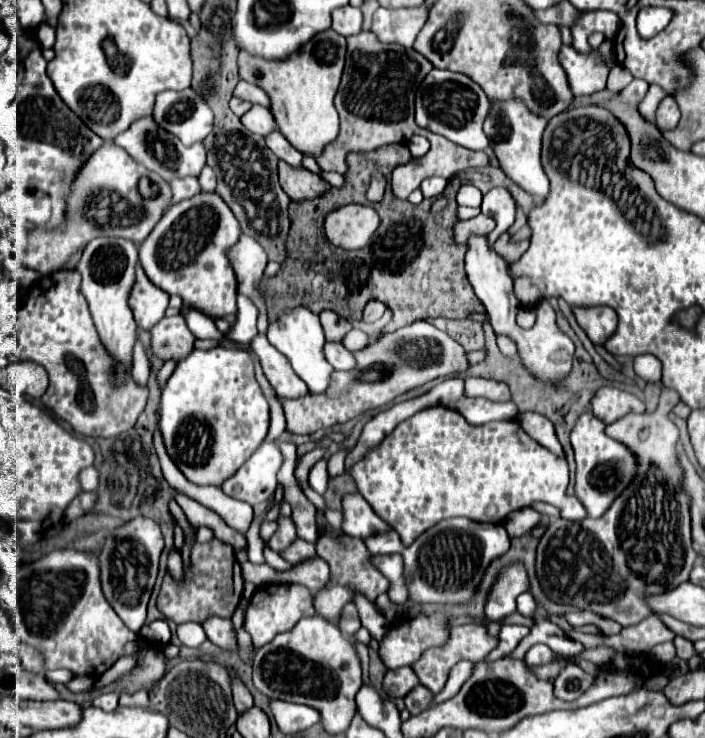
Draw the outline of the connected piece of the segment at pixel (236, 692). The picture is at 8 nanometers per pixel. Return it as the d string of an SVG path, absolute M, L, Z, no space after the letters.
M227 669L227 671L231 675L231 691L233 691L233 701L235 701L237 713L243 713L253 705L253 697L251 697L249 689L243 685L243 681L239 679L239 675L233 673L231 669Z

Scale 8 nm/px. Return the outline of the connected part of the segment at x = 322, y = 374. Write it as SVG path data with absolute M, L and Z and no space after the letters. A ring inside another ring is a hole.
M295 307L291 311L285 311L273 323L269 323L267 339L277 351L281 351L291 361L293 371L307 383L311 393L323 393L327 389L333 367L323 357L325 335L317 315L307 311L307 307Z

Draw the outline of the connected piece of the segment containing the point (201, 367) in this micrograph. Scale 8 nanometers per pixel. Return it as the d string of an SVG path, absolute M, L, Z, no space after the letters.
M215 347L209 351L195 349L175 367L173 375L169 377L161 393L159 417L167 453L187 477L187 481L195 485L221 487L223 481L229 479L251 453L255 453L269 429L269 405L255 379L251 355L231 347Z

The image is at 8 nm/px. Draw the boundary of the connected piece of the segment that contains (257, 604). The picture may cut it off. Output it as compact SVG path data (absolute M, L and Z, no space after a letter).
M271 583L271 585L263 585L263 589L259 587L255 591L255 595L251 597L247 613L245 613L245 629L249 631L249 635L253 639L253 645L255 647L263 647L275 635L291 631L295 627L295 623L301 617L307 617L307 615L315 615L311 591L307 587L303 587L303 585L285 585L285 583Z

